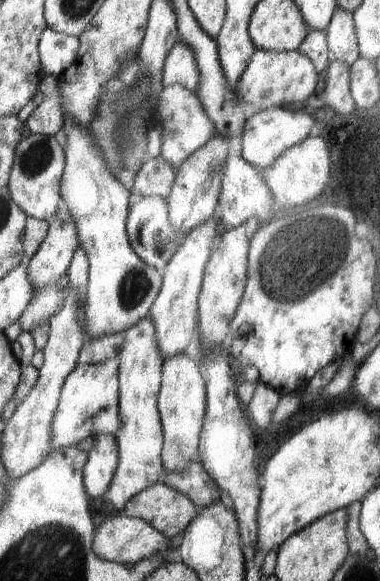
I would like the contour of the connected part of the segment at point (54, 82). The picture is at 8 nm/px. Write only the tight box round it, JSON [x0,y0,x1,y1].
[25,74,65,136]

